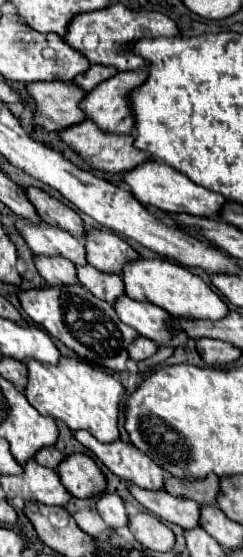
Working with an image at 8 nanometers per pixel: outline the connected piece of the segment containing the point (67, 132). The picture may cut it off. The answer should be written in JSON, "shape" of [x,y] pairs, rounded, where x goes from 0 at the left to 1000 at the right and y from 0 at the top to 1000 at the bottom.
{"shape":[[[366,214],[333,217],[325,224],[300,224],[284,232],[251,232],[243,235],[251,253],[292,264],[333,285],[342,293],[383,303],[383,307],[416,307],[416,311],[449,311],[449,314],[481,314],[481,311],[514,311],[547,300],[564,300],[572,293],[588,293],[605,285],[605,278],[572,268],[547,264],[547,242],[457,242],[457,239],[424,239],[416,232],[399,232],[399,224]]]}

